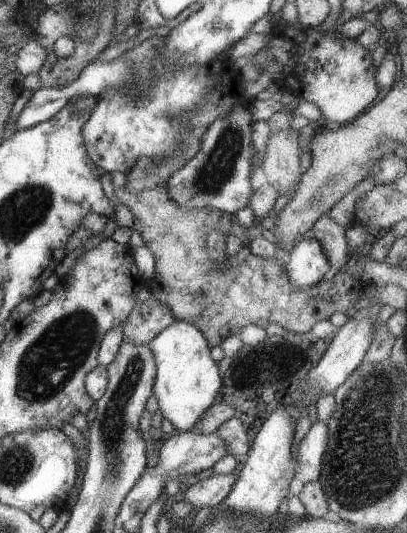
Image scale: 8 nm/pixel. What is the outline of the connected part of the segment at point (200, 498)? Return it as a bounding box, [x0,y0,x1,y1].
[181,469,238,517]

